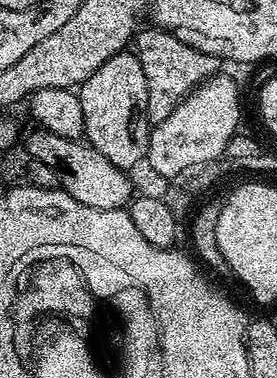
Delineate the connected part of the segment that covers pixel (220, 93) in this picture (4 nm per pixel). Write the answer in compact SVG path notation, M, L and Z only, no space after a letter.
M217 72L184 97L174 108L174 112L170 112L170 116L166 116L166 120L162 120L162 124L151 127L148 136L147 165L152 165L153 172L161 174L164 180L172 179L178 175L178 172L184 171L195 163L224 156L231 138L240 129L240 90L236 87L234 79L227 78L223 72Z

